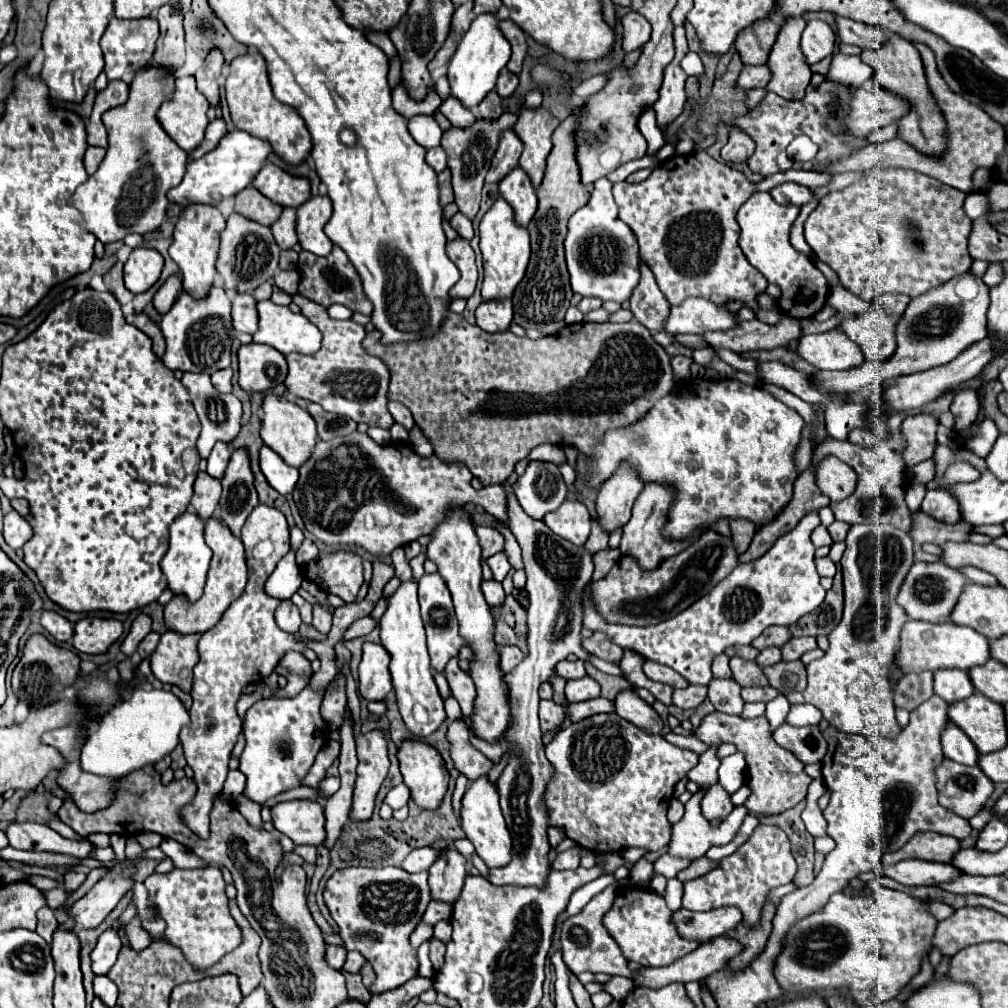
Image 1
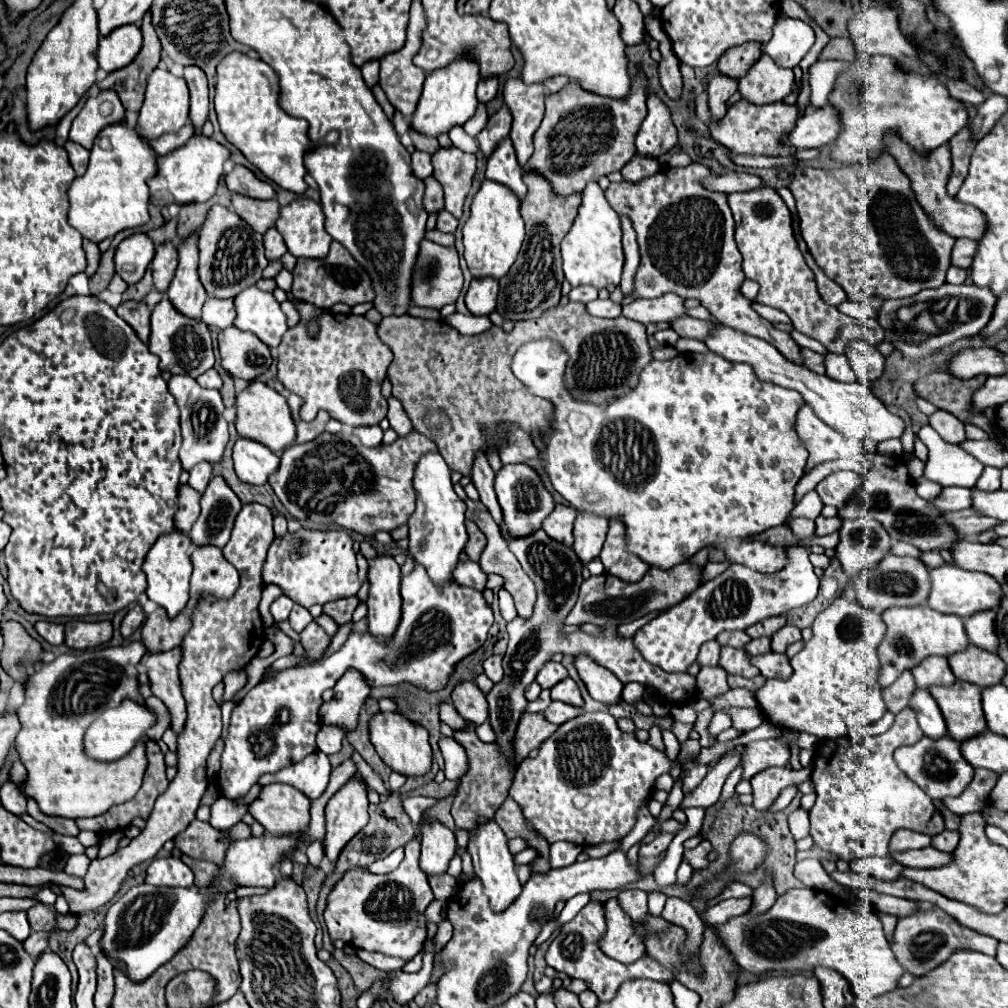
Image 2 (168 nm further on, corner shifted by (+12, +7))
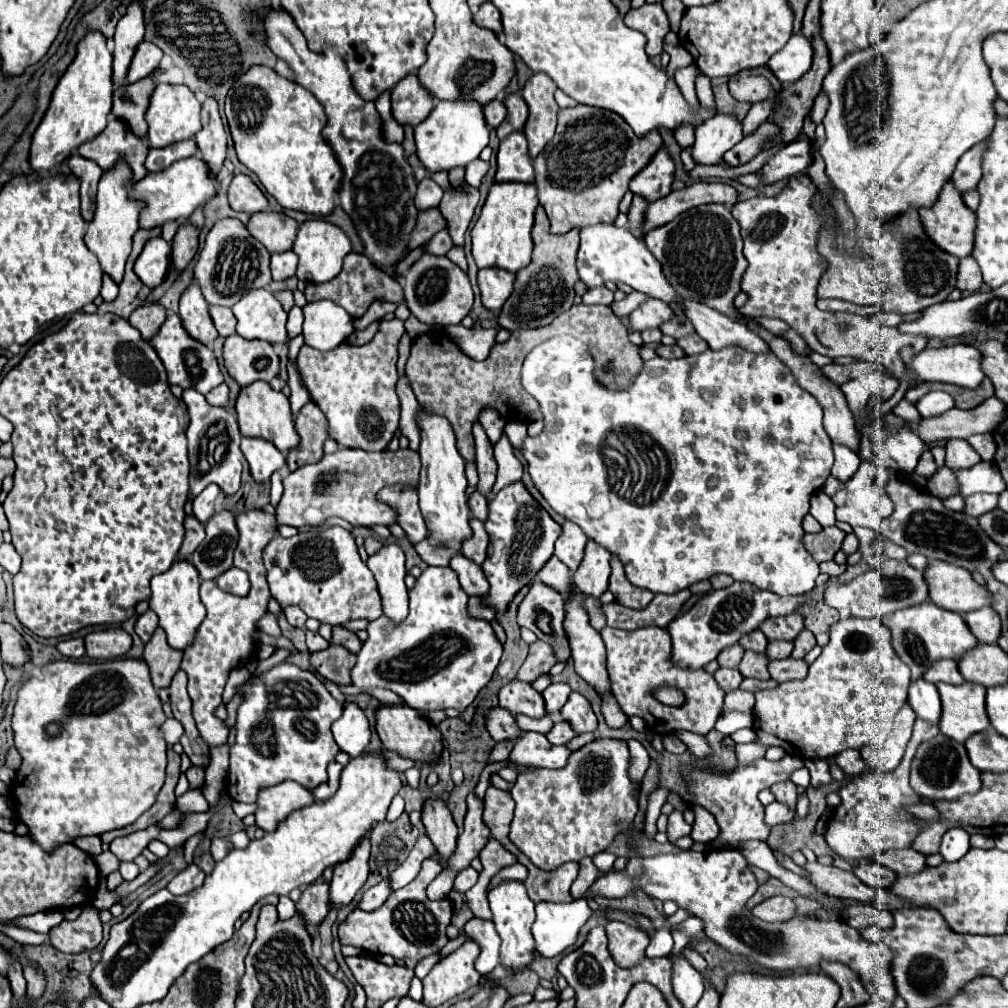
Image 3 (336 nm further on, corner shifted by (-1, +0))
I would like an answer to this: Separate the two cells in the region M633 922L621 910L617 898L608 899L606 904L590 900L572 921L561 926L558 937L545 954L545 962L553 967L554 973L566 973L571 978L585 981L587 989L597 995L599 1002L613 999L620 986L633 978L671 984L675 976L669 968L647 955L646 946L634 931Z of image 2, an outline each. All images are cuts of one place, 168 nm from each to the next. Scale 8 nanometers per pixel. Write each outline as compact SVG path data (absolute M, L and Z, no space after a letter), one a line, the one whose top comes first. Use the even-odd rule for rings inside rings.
M617 898L608 899L604 907L607 928L600 941L601 951L622 964L630 964L644 957L646 946L634 931L634 920L621 910Z
M590 900L581 911L570 921L561 926L560 933L551 943L545 954L546 964L553 967L554 973L566 973L575 979L582 979L587 989L597 995L599 1002L607 1002L616 996L623 983L633 978L649 978L649 980L671 984L675 976L669 968L652 959L647 954L630 964L622 964L601 951L600 941L605 935L606 918L604 903Z

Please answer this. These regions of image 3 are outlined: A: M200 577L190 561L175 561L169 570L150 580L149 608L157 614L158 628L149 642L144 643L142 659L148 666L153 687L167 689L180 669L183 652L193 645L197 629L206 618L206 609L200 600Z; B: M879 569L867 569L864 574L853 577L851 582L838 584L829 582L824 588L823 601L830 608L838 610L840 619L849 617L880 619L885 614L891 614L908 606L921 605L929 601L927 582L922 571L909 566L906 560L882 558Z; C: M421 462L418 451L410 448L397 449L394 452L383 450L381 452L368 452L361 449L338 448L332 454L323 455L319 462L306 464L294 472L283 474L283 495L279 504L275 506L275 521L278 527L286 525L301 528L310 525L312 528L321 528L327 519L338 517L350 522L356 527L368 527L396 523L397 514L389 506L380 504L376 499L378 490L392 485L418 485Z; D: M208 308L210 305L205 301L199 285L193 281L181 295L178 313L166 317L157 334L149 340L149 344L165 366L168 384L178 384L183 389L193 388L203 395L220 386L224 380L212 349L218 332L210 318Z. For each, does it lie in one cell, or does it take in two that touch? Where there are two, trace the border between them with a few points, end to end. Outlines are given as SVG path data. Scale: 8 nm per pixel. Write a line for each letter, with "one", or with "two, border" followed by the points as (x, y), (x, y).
A: two, border (158, 627), (164, 632), (166, 642), (171, 647), (182, 652)
B: one
C: one
D: two, border (178, 313), (177, 315), (185, 331), (200, 343), (211, 348)

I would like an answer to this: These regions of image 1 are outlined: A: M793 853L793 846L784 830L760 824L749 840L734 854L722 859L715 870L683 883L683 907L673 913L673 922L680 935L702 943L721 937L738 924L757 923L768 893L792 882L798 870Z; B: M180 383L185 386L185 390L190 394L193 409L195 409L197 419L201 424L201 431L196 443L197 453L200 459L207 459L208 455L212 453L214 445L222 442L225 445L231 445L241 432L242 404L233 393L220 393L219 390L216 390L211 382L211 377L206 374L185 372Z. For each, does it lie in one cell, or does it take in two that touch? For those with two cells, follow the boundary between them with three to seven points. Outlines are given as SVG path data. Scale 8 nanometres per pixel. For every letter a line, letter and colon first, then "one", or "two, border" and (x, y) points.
A: two, border (683, 907), (700, 911), (714, 909), (723, 905), (734, 905), (741, 912), (742, 922)
B: one

